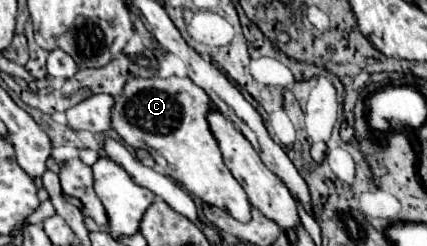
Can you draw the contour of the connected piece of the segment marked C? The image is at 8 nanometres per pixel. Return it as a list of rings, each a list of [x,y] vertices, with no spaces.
[[[133,78],[125,84],[123,94],[115,98],[113,130],[133,148],[143,148],[145,142],[145,148],[167,176],[183,184],[199,200],[225,208],[235,220],[245,222],[251,216],[251,204],[241,184],[223,164],[221,150],[209,132],[205,120],[209,104],[211,100],[205,90],[189,78]]]

